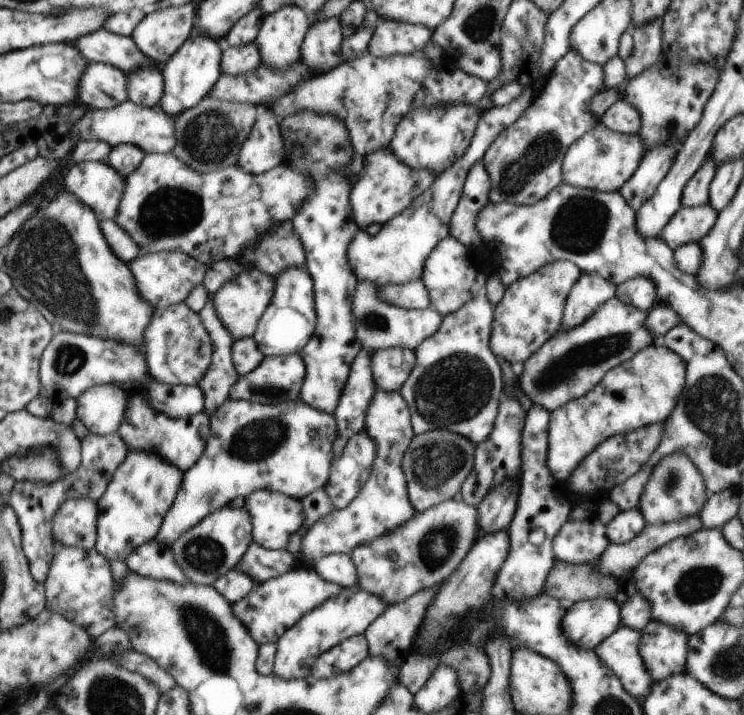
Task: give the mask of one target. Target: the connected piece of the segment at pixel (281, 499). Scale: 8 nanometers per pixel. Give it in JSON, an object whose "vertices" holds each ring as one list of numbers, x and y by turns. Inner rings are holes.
{"vertices":[[254,491,245,498,244,506,253,522,253,542,267,549,286,549,294,533,298,533,305,523,305,514,300,499,293,499,280,491]]}

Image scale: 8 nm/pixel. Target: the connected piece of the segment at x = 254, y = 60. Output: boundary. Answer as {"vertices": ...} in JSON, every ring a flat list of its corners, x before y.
{"vertices":[[256,43,240,46,225,46,221,72,233,77,252,72,261,64,261,56]]}

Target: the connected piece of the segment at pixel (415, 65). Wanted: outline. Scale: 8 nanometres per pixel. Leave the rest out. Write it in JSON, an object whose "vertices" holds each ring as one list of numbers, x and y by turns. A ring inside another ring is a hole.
{"vertices":[[366,51,330,72,300,81,295,89,281,94,278,100,263,108,270,108,278,120,302,111,339,118,348,128,356,154,370,154,388,148,398,123,413,108,414,95,422,88,431,68,422,51,387,57,375,57]]}

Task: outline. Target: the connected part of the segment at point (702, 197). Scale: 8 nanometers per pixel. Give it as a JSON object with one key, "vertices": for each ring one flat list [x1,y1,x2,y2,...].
{"vertices":[[708,158,686,183,681,198,682,207,702,206,709,202,709,186,716,172,716,164]]}

